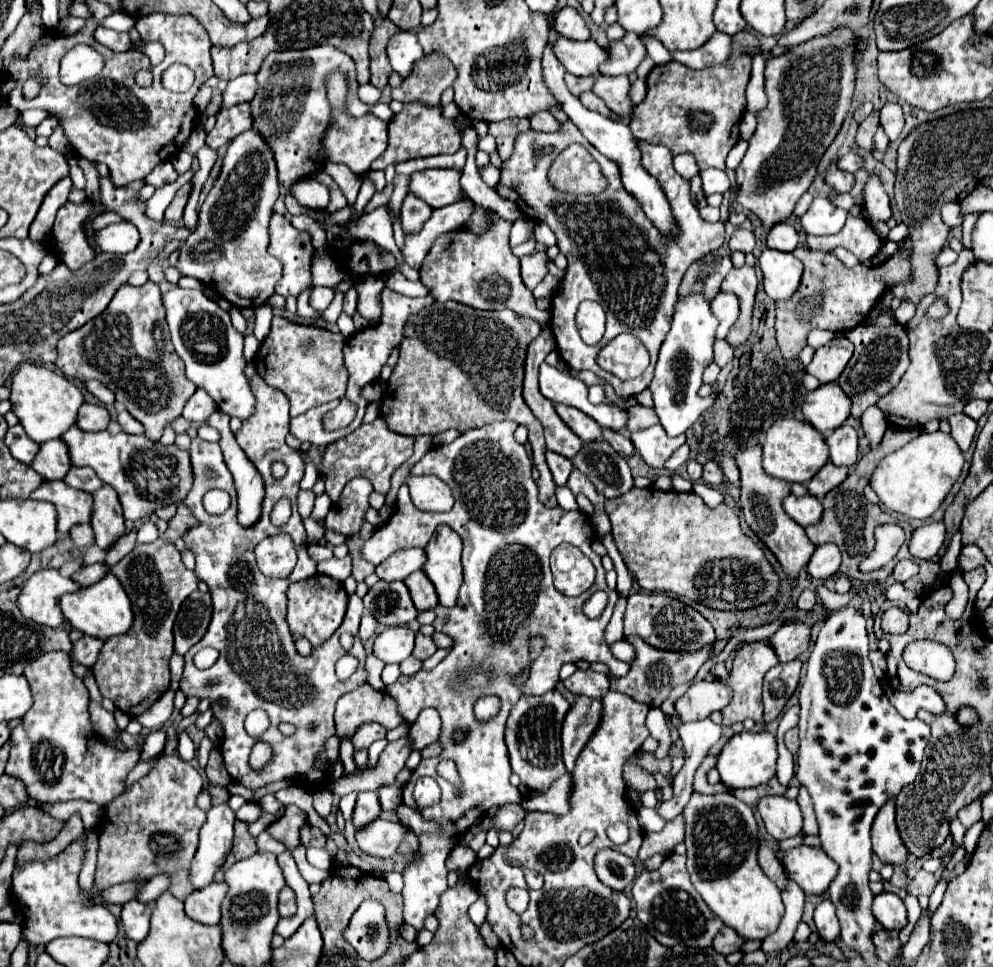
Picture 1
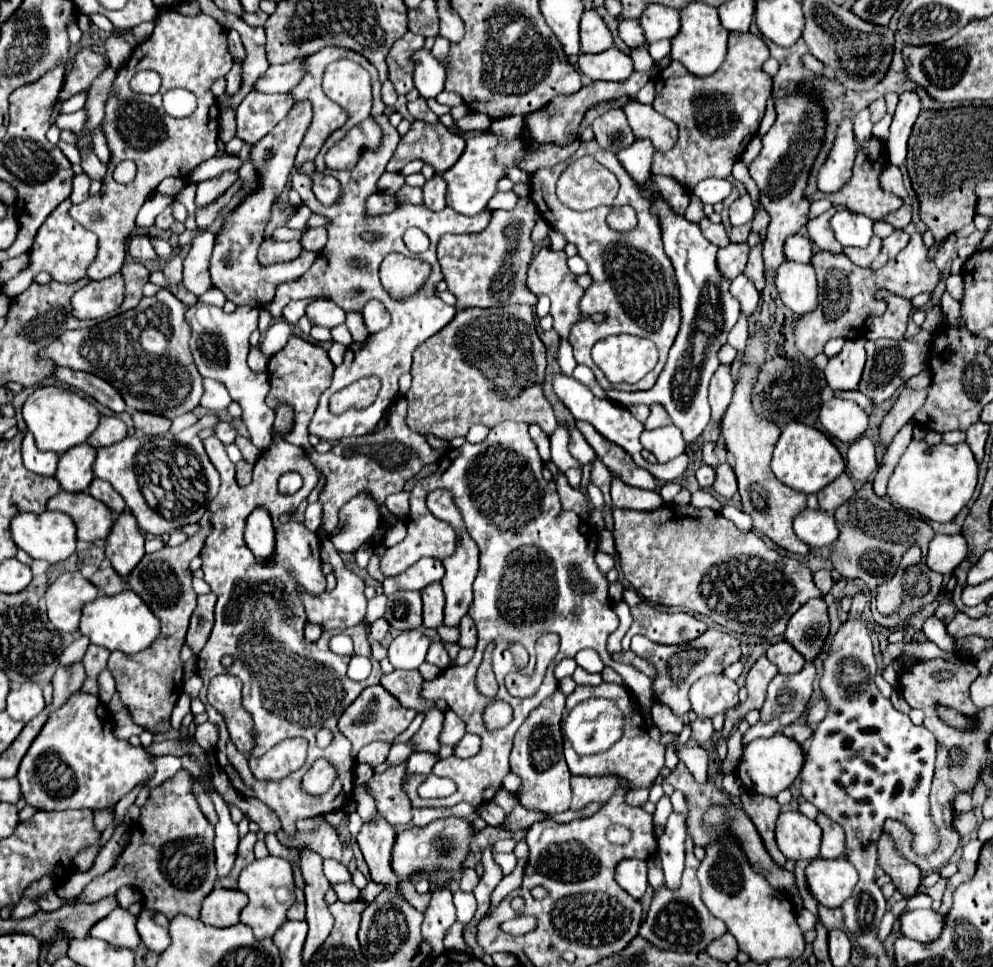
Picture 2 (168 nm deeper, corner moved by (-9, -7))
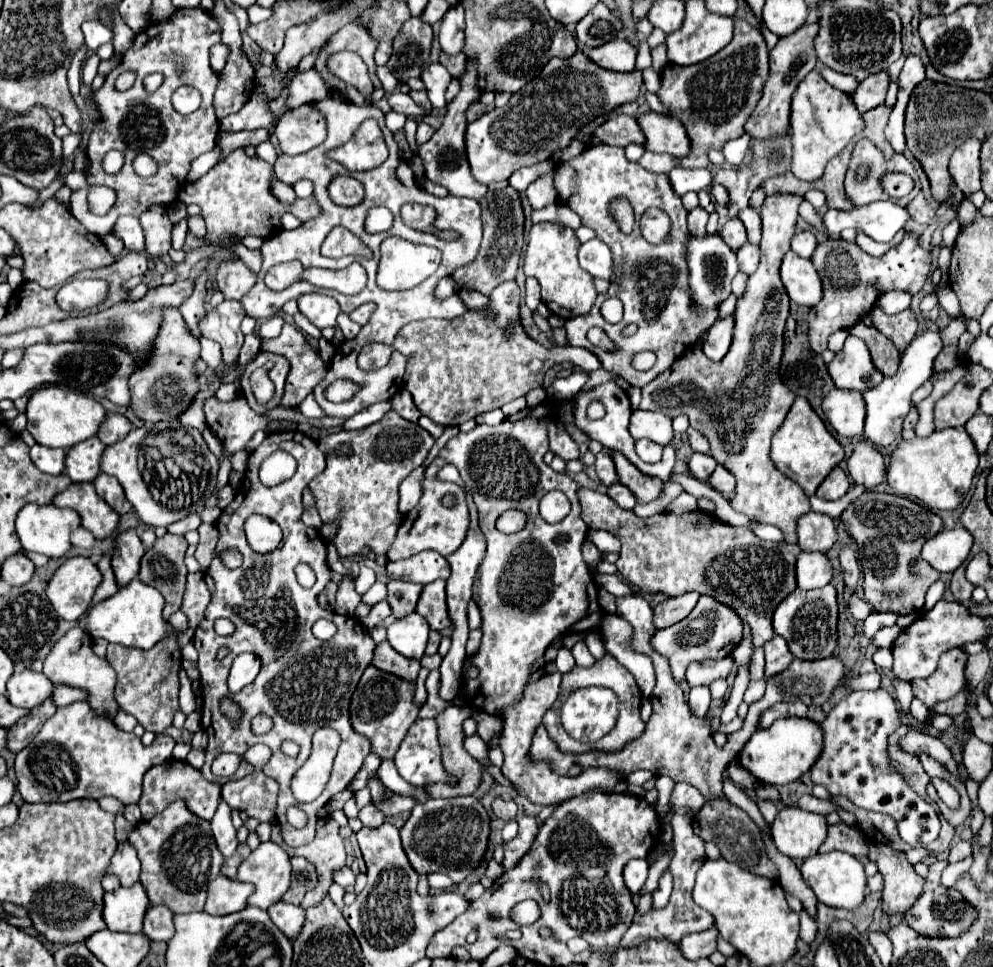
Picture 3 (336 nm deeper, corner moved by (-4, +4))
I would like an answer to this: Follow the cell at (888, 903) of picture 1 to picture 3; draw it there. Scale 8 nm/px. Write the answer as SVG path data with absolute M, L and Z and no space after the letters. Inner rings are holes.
M943 886L927 888L905 914L905 922L921 936L957 936L973 918L975 910L957 890Z

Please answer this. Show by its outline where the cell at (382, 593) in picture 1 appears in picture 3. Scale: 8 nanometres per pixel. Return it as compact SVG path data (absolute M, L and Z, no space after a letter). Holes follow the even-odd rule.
M389 580L387 582L387 602L395 618L405 618L415 612L415 604L421 594L421 584L405 582L405 580Z

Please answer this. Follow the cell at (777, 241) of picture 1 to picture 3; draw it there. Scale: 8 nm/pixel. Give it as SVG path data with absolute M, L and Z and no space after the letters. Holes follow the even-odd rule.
M803 230L791 238L791 250L795 254L799 254L801 258L811 258L815 246L817 246L817 238L809 230Z

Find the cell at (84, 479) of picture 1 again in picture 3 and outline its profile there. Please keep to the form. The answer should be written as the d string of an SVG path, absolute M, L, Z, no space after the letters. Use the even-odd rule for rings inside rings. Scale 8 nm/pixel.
M99 474L93 484L95 484L97 494L99 494L115 512L125 514L125 512L131 510L131 506L129 506L129 502L125 500L123 488L121 488L121 484L117 482L117 478L107 476L107 474ZM125 502L127 502L127 504L125 504Z

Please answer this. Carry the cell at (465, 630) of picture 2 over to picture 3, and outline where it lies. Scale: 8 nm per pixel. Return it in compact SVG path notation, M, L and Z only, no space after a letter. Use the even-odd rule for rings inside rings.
M473 600L467 606L467 620L469 620L469 630L477 630L481 626L481 614L479 614L477 604Z

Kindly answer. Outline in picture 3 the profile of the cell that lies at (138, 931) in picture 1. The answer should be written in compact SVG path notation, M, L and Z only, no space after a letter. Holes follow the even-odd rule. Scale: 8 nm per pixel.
M149 906L143 918L143 934L151 942L167 942L173 932L173 912L167 906Z

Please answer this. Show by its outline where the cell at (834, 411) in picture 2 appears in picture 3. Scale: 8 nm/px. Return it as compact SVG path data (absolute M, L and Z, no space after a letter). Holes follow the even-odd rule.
M833 388L821 402L823 414L831 422L831 426L849 438L857 438L863 434L865 422L865 402L861 392L857 390L841 390Z

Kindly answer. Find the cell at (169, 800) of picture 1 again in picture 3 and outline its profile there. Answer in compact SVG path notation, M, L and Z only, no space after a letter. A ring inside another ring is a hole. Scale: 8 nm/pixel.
M175 800L151 820L139 822L129 834L129 844L141 860L141 878L151 904L165 904L173 912L203 910L207 884L219 876L223 856L215 846L211 826L197 818L183 800Z

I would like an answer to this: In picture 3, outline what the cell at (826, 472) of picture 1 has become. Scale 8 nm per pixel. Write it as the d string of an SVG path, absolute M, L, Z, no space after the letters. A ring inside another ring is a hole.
M833 468L829 472L829 476L823 480L823 484L817 488L817 496L825 498L825 500L839 500L841 496L845 496L845 492L849 490L849 478L843 472L843 468Z

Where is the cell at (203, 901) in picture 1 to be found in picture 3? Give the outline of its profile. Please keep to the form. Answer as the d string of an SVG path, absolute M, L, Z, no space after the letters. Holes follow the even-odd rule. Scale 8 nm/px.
M219 876L217 880L213 880L209 884L205 912L213 914L213 916L225 916L225 914L239 912L247 906L249 894L253 894L251 884Z

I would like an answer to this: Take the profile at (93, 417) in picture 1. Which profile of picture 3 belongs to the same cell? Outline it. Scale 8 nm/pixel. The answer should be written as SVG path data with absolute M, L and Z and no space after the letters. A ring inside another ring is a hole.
M107 414L107 418L97 430L97 438L103 444L111 444L111 442L125 438L125 432L129 430L131 430L131 422L123 414Z

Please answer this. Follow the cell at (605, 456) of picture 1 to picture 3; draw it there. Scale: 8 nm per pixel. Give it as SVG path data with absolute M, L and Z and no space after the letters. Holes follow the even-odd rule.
M621 482L611 484L611 486L607 488L607 494L609 494L621 508L625 508L625 510L633 510L633 508L637 506L637 498L635 498L633 492L631 492L625 484L621 484Z

